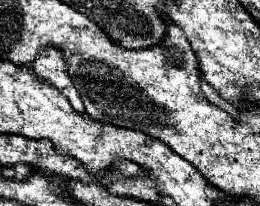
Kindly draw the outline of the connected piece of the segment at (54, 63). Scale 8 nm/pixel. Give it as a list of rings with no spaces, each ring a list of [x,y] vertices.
[[[59,48],[41,50],[32,63],[32,68],[39,77],[52,83],[60,92],[63,92],[63,96],[67,96],[67,100],[71,102],[71,106],[79,114],[85,114],[83,102],[79,98],[77,88],[73,86],[67,71],[67,63],[63,58],[63,52]]]

